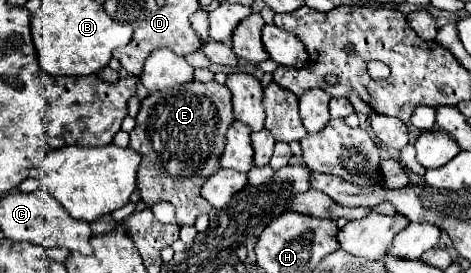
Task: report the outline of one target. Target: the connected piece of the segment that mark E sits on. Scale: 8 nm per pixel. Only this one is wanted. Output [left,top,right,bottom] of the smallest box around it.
[130,82,234,226]

